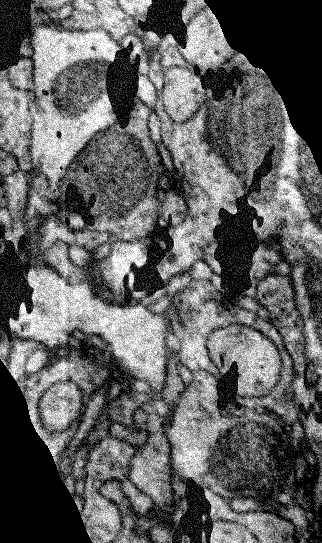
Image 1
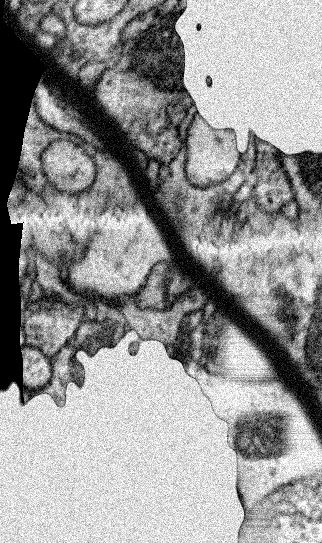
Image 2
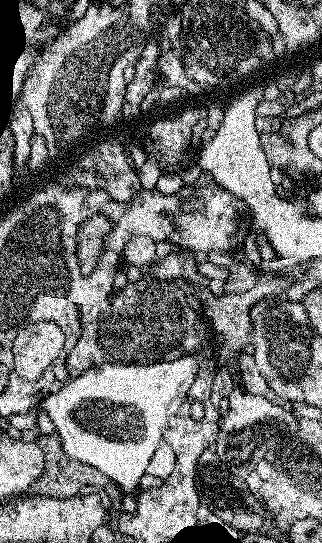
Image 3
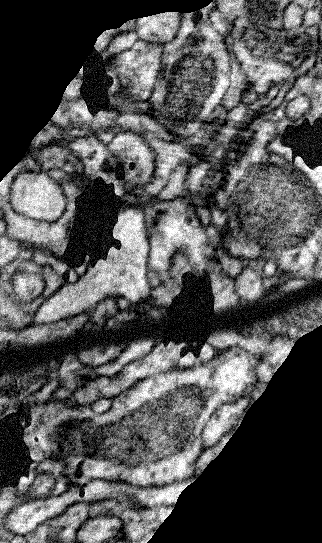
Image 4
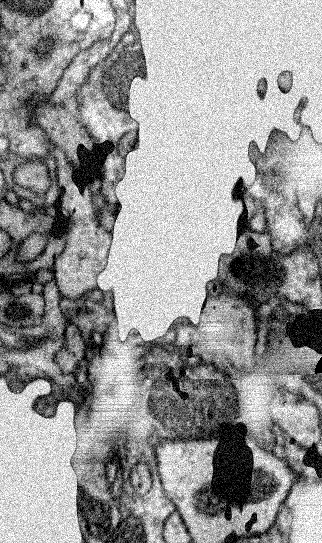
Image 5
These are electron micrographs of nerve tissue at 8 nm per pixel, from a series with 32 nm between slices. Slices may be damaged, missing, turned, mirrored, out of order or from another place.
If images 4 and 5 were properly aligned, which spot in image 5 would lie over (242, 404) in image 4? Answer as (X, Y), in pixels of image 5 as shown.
(310, 221)

